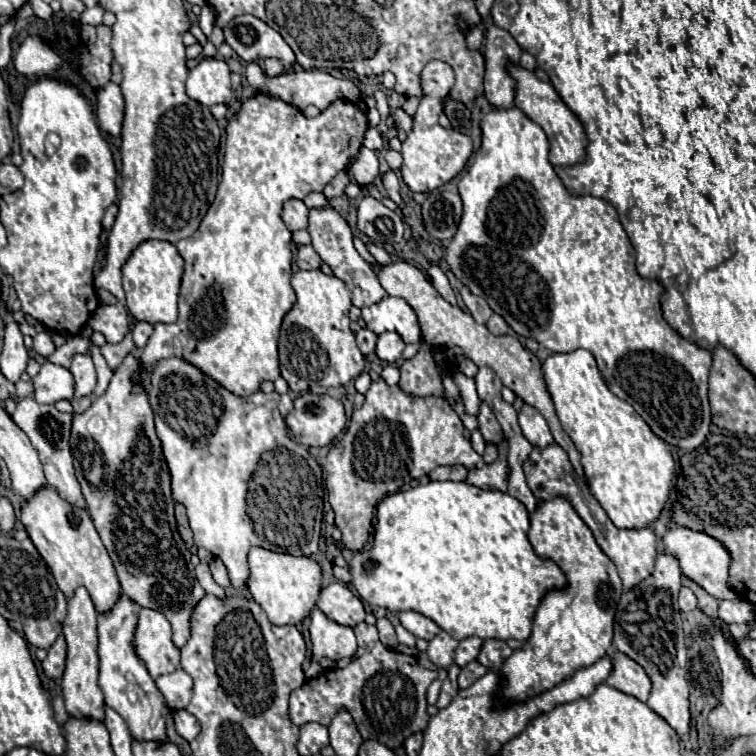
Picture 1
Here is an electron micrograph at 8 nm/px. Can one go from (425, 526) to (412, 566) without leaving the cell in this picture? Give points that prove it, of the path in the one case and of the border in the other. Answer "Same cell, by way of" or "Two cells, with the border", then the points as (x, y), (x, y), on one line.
Same cell, by way of (409, 541)

